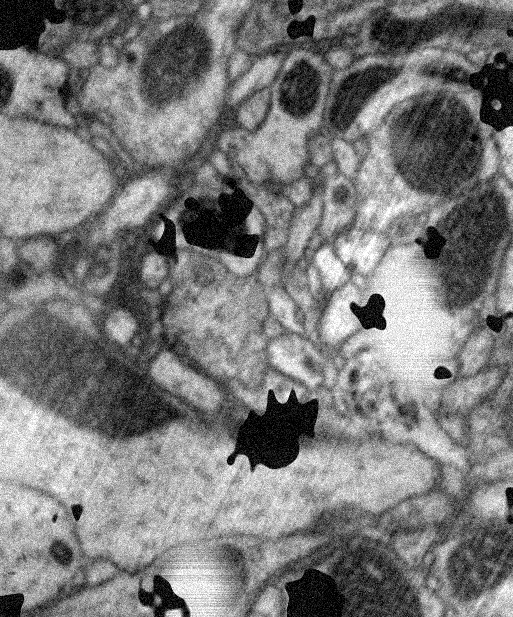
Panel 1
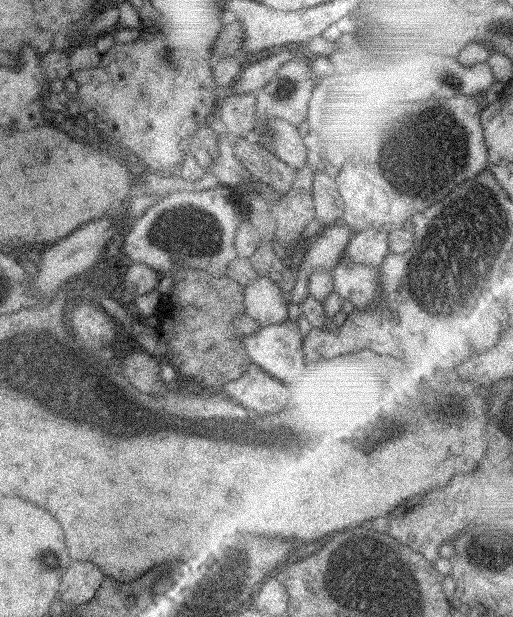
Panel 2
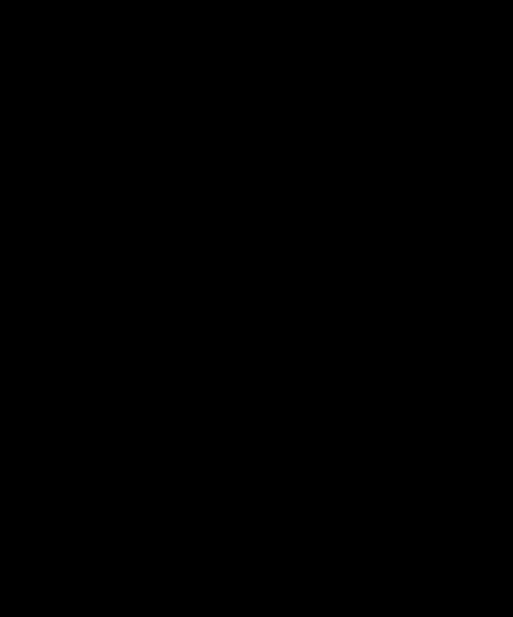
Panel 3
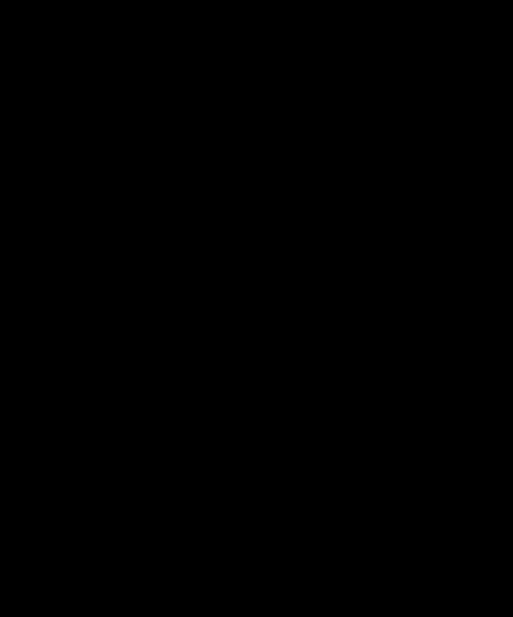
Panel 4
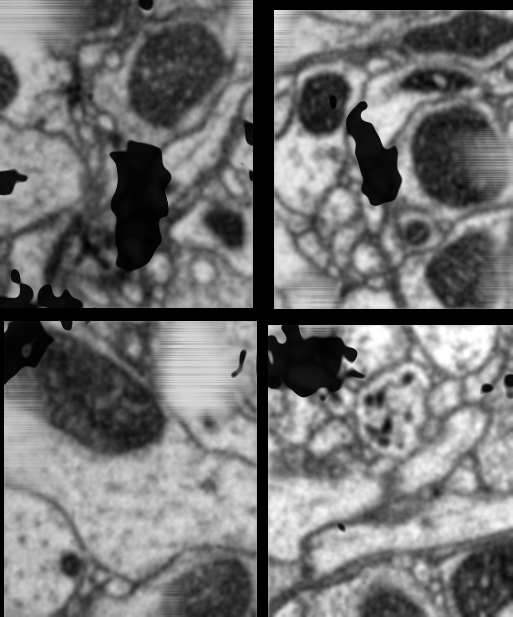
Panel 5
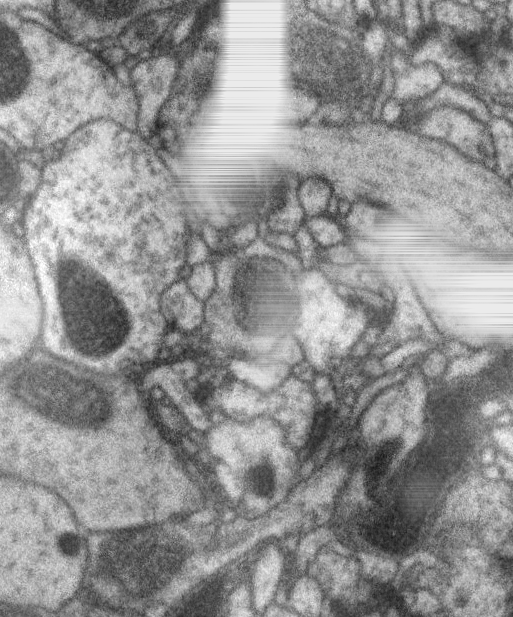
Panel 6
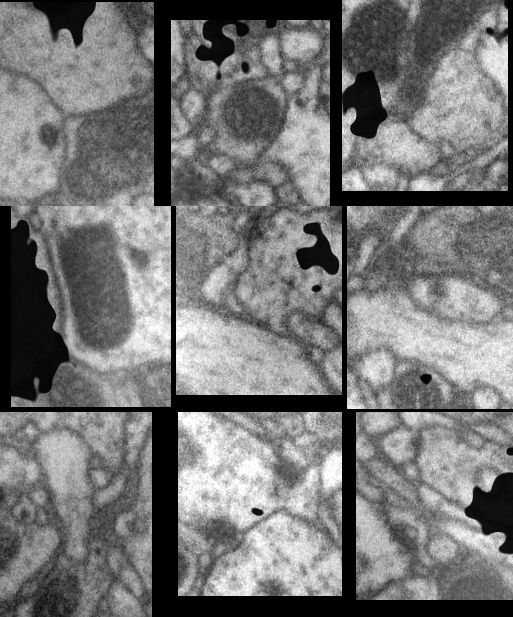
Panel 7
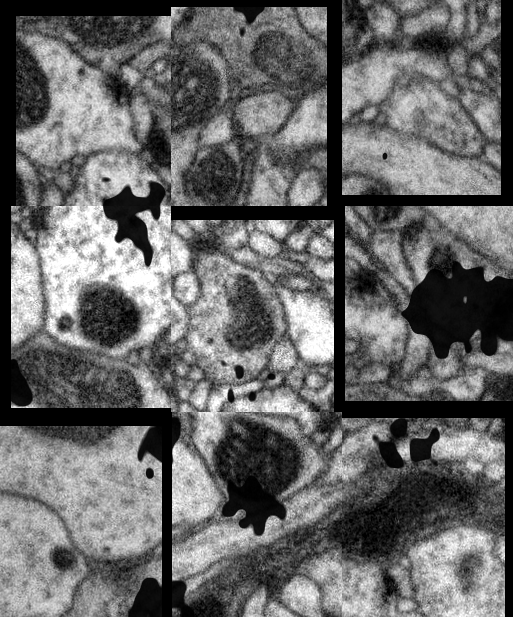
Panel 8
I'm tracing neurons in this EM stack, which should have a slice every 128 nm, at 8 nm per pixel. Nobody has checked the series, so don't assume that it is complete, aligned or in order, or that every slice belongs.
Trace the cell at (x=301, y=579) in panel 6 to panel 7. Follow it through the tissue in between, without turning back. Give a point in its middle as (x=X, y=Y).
(x=123, y=603)

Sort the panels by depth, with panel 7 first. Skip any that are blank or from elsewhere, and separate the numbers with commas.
7, 6, 8, 5, 1, 2

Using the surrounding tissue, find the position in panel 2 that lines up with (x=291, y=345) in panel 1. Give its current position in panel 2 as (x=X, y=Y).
(x=282, y=353)

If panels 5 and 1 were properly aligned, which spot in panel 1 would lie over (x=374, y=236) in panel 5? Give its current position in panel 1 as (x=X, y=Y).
(x=357, y=227)

